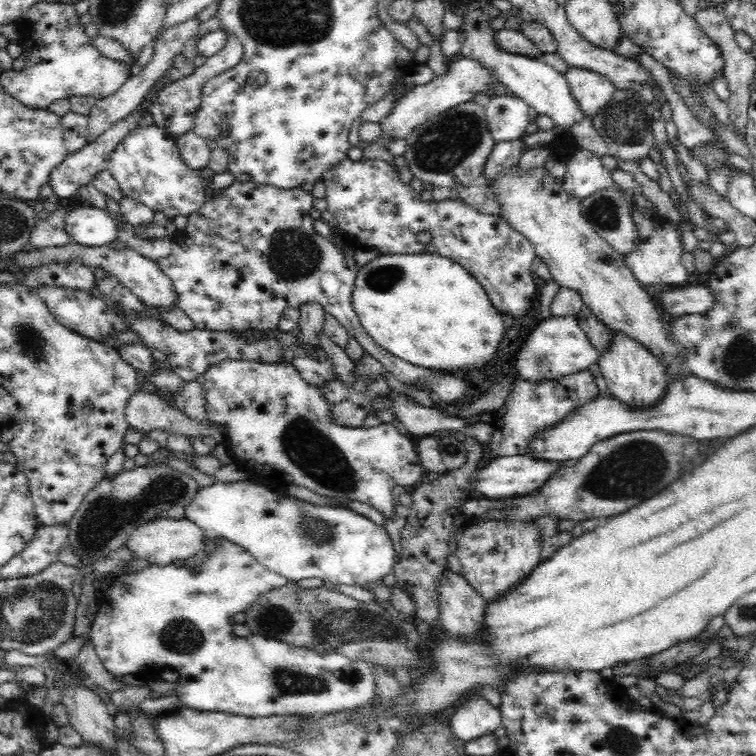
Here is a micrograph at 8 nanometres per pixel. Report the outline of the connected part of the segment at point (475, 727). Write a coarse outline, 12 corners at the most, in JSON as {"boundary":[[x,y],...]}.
{"boundary":[[480,696],[449,717],[466,744],[493,733],[501,714]]}

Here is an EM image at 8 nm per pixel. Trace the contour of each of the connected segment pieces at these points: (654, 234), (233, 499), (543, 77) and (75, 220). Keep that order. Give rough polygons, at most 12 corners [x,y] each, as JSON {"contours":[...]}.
{"contours":[[[634,206],[638,248],[625,265],[644,286],[680,286],[679,235]],[[249,480],[185,517],[289,581],[392,573],[382,524]],[[486,9],[462,14],[460,56],[570,129],[584,118],[567,79],[541,57],[504,52]],[[90,206],[66,210],[64,231],[82,246],[117,238],[108,211]]]}

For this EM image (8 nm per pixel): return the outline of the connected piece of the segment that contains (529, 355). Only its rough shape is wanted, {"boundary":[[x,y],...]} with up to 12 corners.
{"boundary":[[576,316],[541,319],[514,360],[540,382],[600,358]]}

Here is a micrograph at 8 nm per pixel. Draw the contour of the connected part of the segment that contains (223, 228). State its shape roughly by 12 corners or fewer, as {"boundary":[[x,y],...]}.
{"boundary":[[236,181],[157,261],[197,330],[274,331],[318,303],[394,383],[434,375],[366,335],[358,247],[314,230],[302,187]]}

